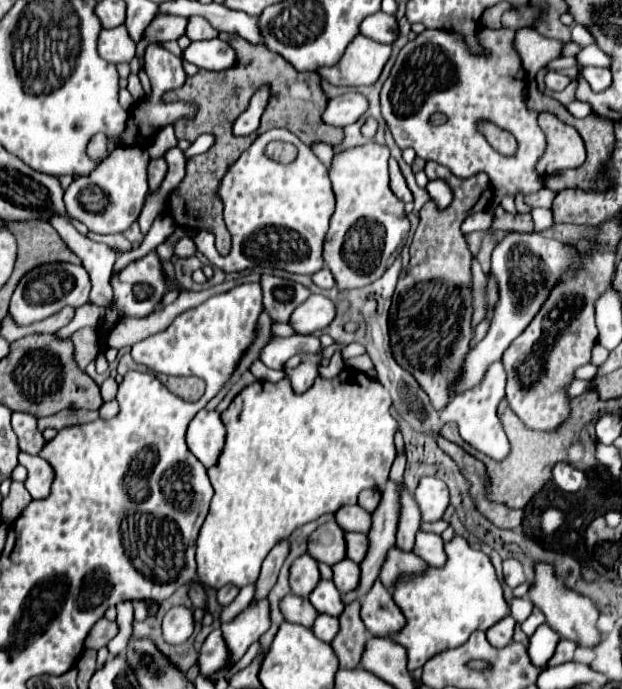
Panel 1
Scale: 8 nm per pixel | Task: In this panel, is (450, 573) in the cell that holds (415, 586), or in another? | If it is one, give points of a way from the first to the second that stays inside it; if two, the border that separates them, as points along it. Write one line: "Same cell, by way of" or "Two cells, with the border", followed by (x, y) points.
Same cell, by way of (432, 578)

